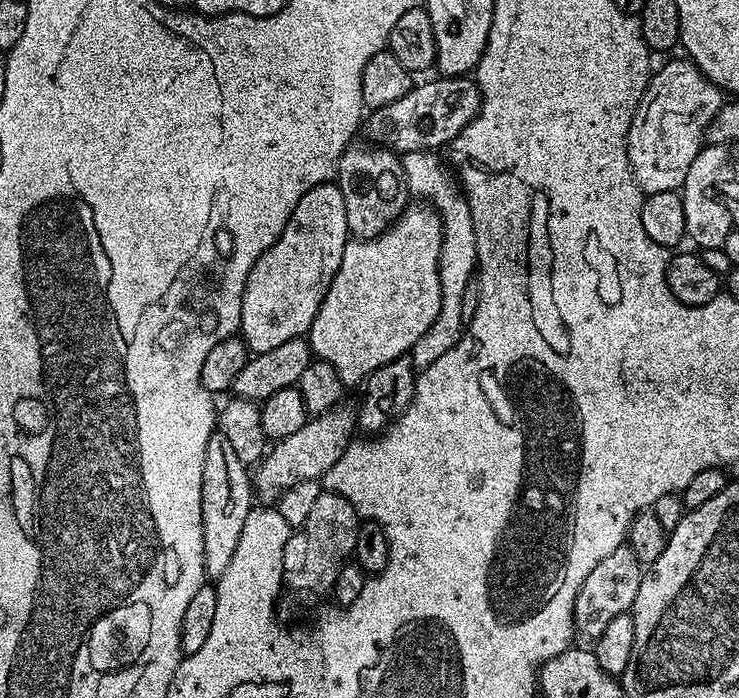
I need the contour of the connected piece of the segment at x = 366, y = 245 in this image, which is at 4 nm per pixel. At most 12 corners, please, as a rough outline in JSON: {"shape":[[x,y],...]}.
{"shape":[[416,202],[349,239],[306,339],[344,385],[409,355],[442,306]]}

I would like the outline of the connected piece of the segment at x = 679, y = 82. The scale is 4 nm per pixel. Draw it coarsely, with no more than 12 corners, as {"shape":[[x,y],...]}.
{"shape":[[686,58],[651,73],[628,131],[645,195],[683,187],[723,91]]}

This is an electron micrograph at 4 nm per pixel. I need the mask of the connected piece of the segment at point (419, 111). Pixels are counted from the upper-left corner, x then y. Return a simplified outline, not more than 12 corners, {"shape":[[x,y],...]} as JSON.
{"shape":[[417,83],[369,111],[371,143],[397,154],[443,149],[480,113],[480,88]]}

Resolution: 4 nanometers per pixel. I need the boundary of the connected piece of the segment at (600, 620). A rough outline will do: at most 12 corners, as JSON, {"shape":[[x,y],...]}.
{"shape":[[626,546],[602,558],[574,602],[574,628],[595,642],[631,613],[642,575]]}

